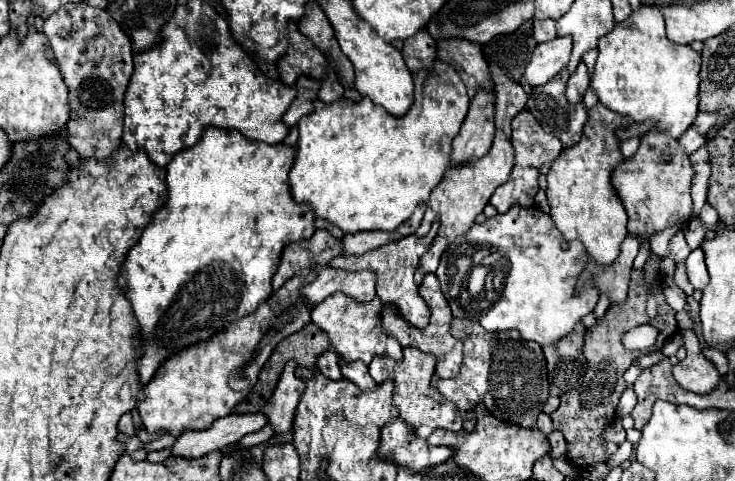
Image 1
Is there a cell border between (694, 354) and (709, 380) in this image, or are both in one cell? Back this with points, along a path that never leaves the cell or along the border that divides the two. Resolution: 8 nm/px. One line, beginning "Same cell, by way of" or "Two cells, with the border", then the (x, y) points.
Same cell, by way of (705, 367)

